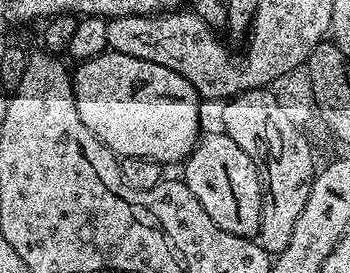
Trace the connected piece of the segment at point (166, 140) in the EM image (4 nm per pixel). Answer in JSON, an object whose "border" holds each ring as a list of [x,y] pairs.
{"border":[[[111,49],[105,50],[102,55],[95,55],[93,59],[83,60],[77,67],[80,68],[72,75],[72,88],[78,105],[78,117],[82,117],[82,125],[86,125],[86,129],[90,129],[90,133],[94,133],[94,137],[105,143],[116,156],[149,159],[161,165],[180,165],[196,148],[196,141],[202,135],[202,100],[186,77],[174,73],[174,69],[166,69],[166,65],[154,65],[154,61],[142,61]]]}

